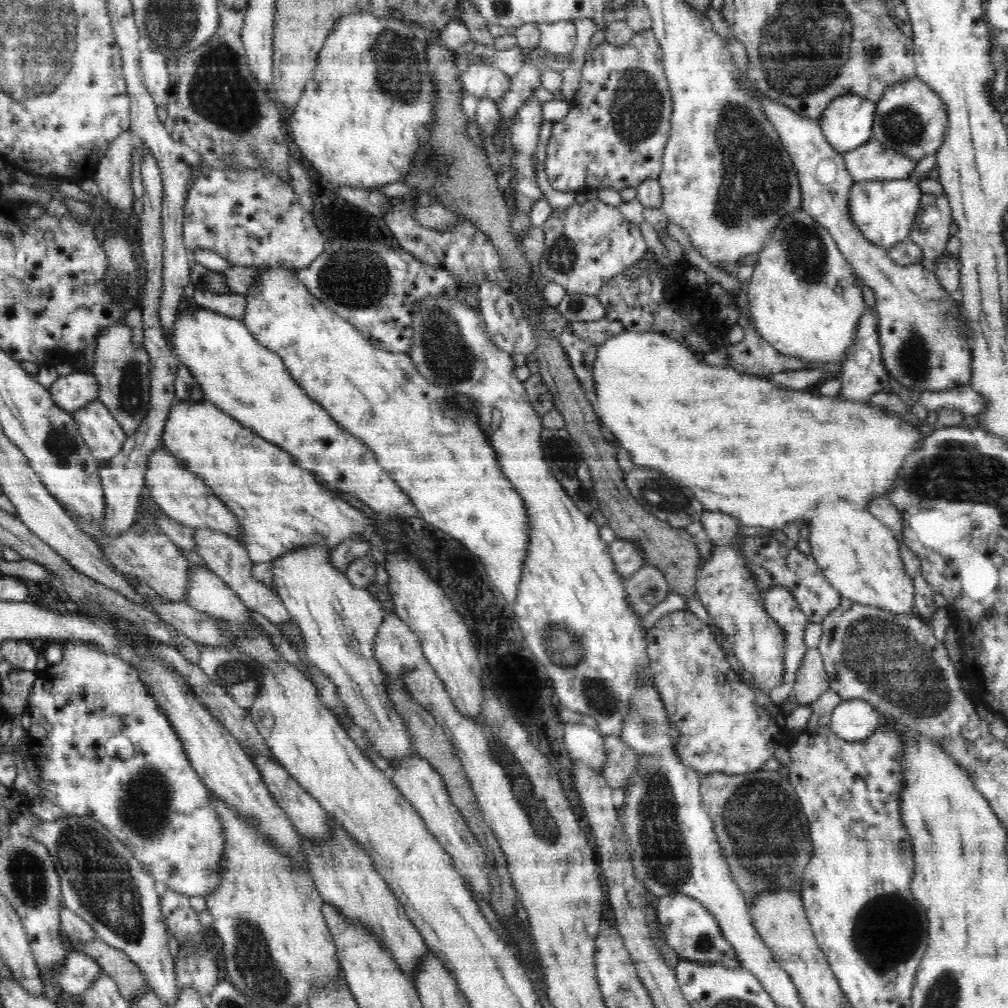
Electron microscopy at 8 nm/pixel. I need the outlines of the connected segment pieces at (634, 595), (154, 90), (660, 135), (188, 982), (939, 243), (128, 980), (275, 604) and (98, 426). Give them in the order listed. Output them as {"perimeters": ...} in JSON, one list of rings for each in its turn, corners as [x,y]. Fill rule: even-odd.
{"perimeters":[[[[648,564],[626,578],[625,582],[626,599],[632,603],[634,611],[642,616],[662,602],[670,591],[664,571]]],[[[142,47],[140,70],[144,84],[152,95],[155,105],[160,108],[167,108],[170,96],[170,73],[168,73],[166,57],[160,52]]],[[[651,29],[634,33],[627,43],[614,45],[608,41],[596,44],[586,54],[581,79],[574,94],[570,112],[562,120],[553,123],[546,146],[544,170],[552,187],[573,193],[590,186],[600,190],[614,188],[619,192],[648,179],[658,179],[663,170],[663,152],[671,127],[673,102],[669,84],[662,66],[662,49]]],[[[162,889],[161,893],[160,905],[168,925],[168,932],[175,936],[180,946],[175,960],[176,980],[181,988],[193,988],[199,992],[204,1001],[214,992],[214,986],[222,974],[221,968],[216,963],[217,956],[204,947],[204,941],[202,941],[204,929],[200,929],[202,926],[199,924],[198,913],[191,908],[190,897],[169,889]]],[[[946,195],[936,196],[933,206],[940,211],[940,219],[936,221],[927,231],[919,229],[922,221],[918,220],[913,224],[908,240],[915,242],[924,253],[922,264],[928,269],[939,261],[942,253],[946,251],[946,242],[950,238],[950,225],[953,221],[951,206]]],[[[65,936],[69,942],[69,948],[74,952],[81,952],[94,958],[103,972],[117,981],[117,987],[122,998],[129,1003],[138,996],[144,994],[149,986],[138,965],[132,961],[123,951],[120,951],[101,939],[95,938],[93,942],[82,945],[72,945],[72,941]]],[[[208,529],[195,530],[195,542],[197,543],[196,552],[206,562],[206,567],[216,573],[234,592],[236,592],[241,601],[250,609],[263,614],[271,623],[280,628],[282,625],[292,621],[288,609],[284,606],[281,598],[272,593],[272,589],[256,579],[252,575],[253,560],[250,558],[246,547],[238,541],[226,537],[226,535],[210,531]]],[[[100,400],[73,414],[84,443],[99,462],[109,461],[122,450],[128,436]]]]}

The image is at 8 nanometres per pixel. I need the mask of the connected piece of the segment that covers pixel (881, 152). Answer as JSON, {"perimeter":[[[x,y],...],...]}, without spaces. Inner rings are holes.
{"perimeter":[[[872,138],[841,155],[854,182],[911,178],[919,161],[894,152]]]}

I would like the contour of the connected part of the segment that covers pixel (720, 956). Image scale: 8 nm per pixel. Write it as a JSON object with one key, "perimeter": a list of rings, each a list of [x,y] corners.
{"perimeter":[[[670,894],[658,898],[657,922],[662,926],[666,943],[675,950],[676,957],[704,966],[723,964],[741,968],[733,945],[724,937],[719,921],[698,900],[686,894]]]}

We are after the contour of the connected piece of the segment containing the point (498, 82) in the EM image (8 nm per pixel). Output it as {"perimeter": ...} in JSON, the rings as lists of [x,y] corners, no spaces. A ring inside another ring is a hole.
{"perimeter":[[[470,64],[461,74],[463,90],[472,96],[497,100],[508,90],[511,77],[492,64]]]}

